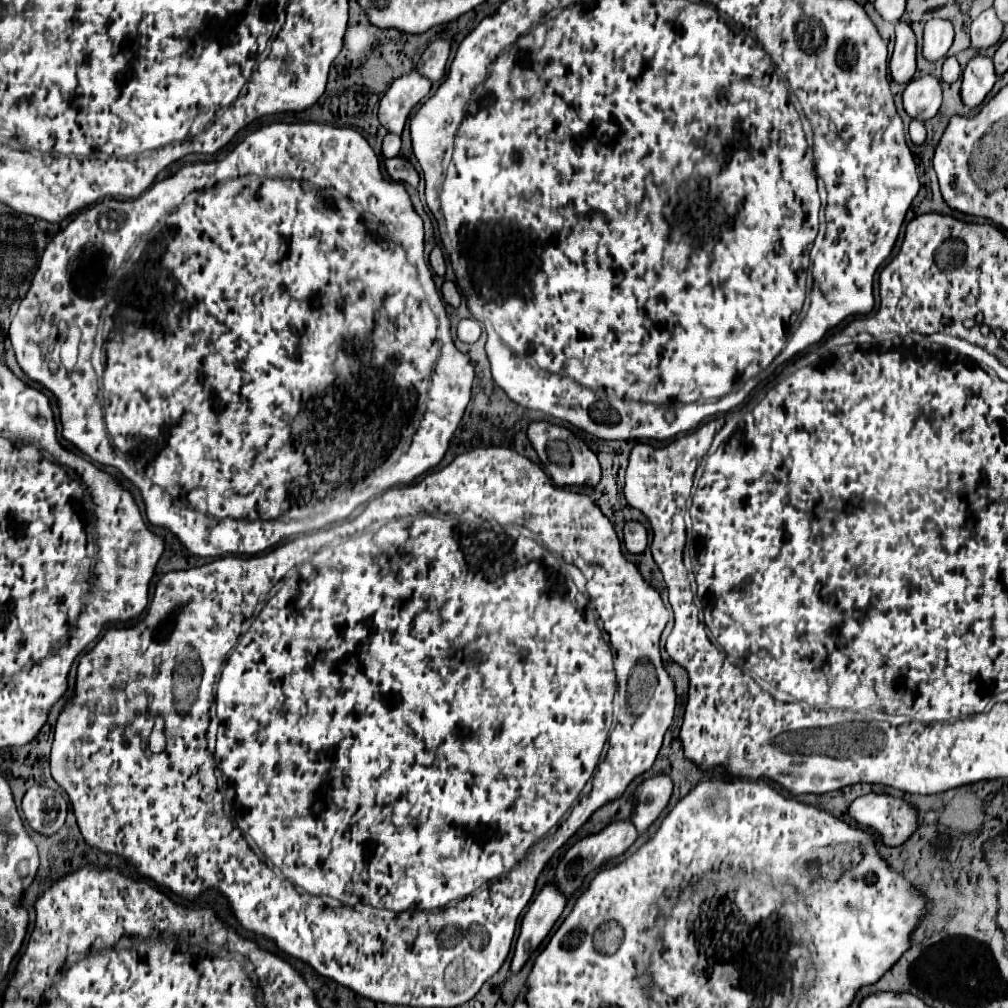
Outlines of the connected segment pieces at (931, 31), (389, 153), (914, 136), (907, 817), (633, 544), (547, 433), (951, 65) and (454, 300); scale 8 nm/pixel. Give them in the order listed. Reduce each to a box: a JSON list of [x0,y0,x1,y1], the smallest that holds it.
[[923,18,955,62],[383,134,401,158],[909,120,927,144],[849,794,919,846],[623,520,647,554],[527,422,601,486],[943,56,961,84],[441,280,461,308]]

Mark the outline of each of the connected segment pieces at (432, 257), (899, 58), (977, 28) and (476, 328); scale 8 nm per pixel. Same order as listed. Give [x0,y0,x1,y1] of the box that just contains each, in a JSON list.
[[429,248,445,276],[889,20,917,84],[971,8,1003,50],[457,320,481,342]]

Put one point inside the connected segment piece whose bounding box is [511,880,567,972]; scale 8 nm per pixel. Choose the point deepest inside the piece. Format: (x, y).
(547, 907)

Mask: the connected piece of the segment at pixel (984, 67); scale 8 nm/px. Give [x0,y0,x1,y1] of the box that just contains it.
[961,54,997,108]

